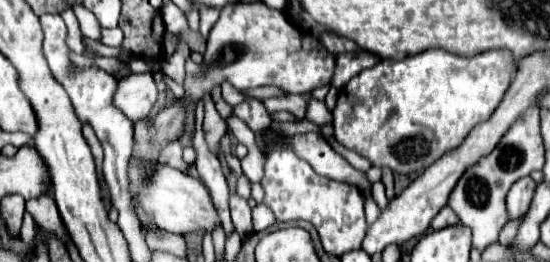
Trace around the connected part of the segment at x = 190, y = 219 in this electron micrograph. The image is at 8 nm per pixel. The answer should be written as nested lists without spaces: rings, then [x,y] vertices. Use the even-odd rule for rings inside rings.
[[[159,164],[155,166],[149,186],[141,188],[139,194],[141,206],[147,214],[151,214],[159,228],[173,232],[173,234],[187,234],[187,232],[213,232],[221,226],[221,218],[213,206],[211,194],[201,184],[199,178],[183,174],[171,166]]]

